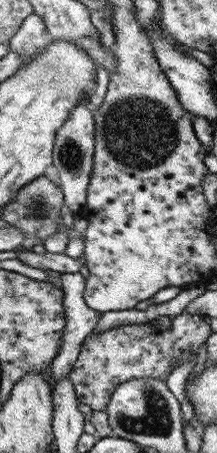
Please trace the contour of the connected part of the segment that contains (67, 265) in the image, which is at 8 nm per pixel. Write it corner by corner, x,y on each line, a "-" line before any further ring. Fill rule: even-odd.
32,249
17,250
17,258
20,263
25,263
28,267
37,267
38,269
51,269
58,273
76,273
84,265
85,261
82,258
76,259
59,253
58,250
49,249
44,254
38,254

